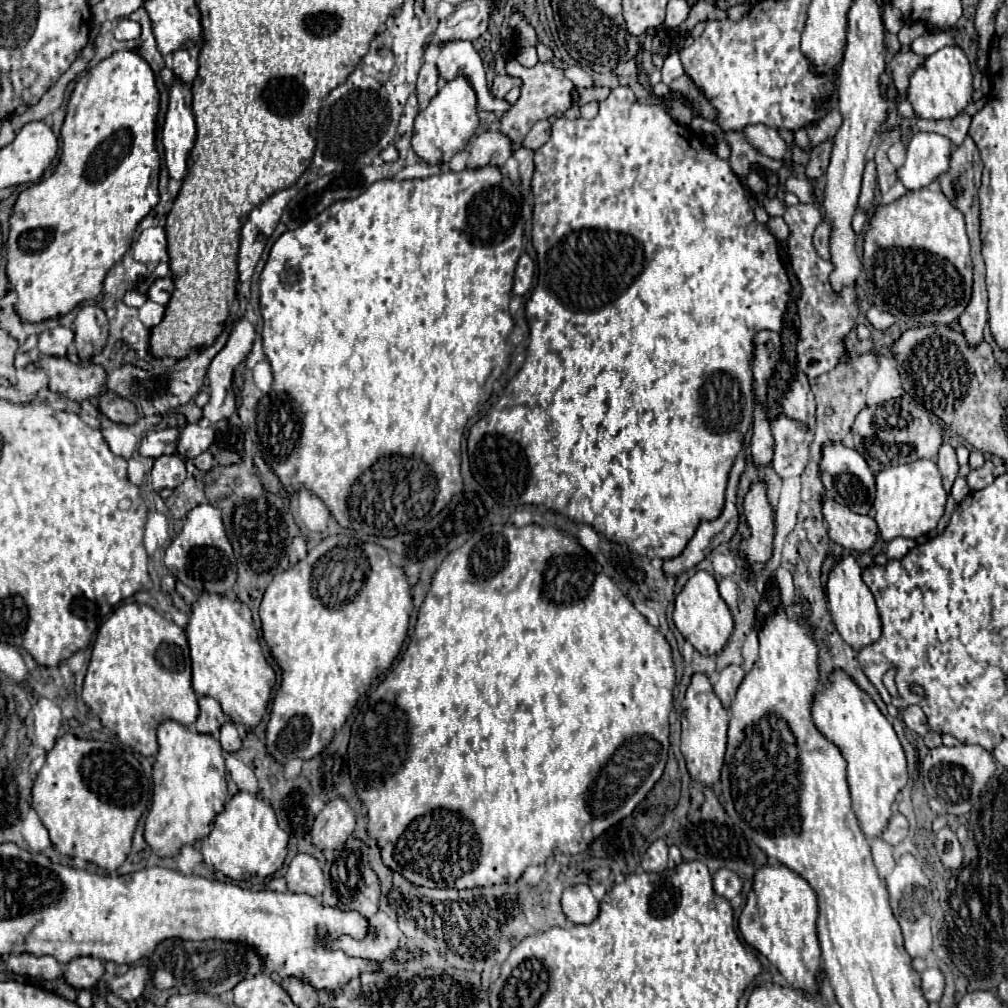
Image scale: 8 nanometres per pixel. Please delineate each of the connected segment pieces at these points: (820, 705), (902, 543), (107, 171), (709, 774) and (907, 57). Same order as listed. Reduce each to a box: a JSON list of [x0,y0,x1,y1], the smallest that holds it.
[[811,669,907,837],[887,537,915,559],[7,51,159,323],[681,673,729,787],[891,53,923,95]]

